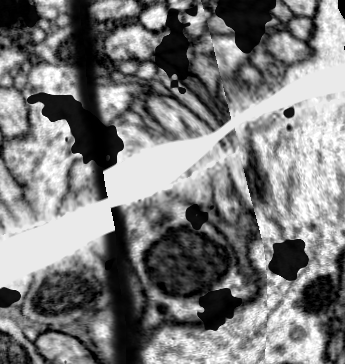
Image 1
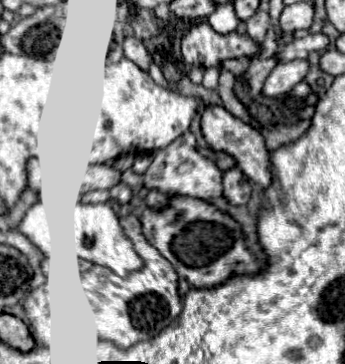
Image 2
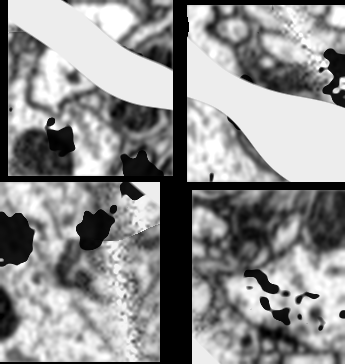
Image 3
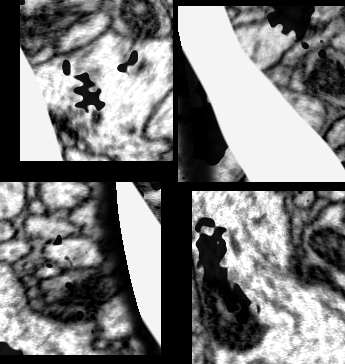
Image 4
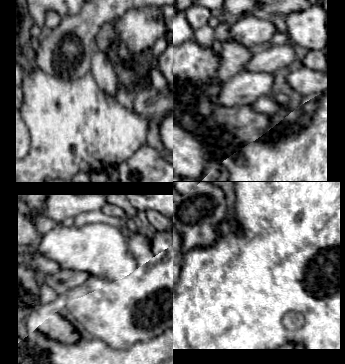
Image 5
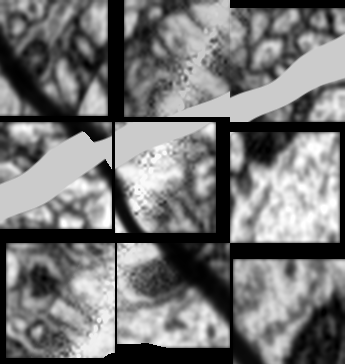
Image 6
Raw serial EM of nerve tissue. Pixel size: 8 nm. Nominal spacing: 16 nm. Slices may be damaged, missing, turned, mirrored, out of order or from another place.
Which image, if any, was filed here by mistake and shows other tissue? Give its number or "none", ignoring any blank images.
none

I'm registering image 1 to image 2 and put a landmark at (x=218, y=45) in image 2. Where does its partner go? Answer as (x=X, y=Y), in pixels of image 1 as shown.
(x=151, y=42)

